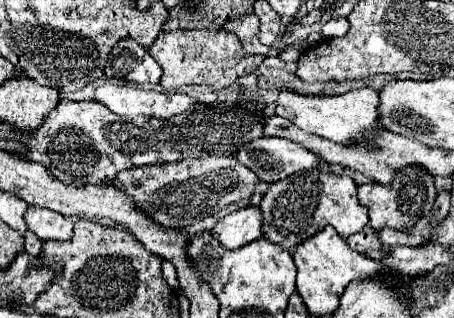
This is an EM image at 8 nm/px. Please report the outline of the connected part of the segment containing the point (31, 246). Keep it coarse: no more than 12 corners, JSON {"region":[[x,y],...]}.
{"region":[[25,233],[25,251],[31,255],[41,255],[43,239]]}

